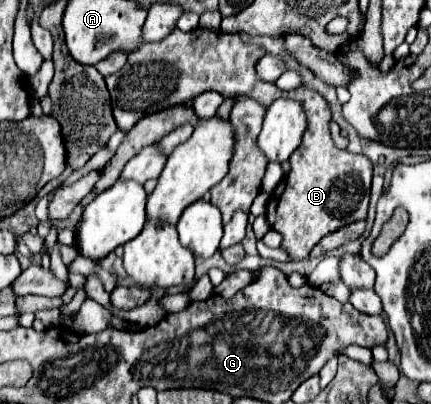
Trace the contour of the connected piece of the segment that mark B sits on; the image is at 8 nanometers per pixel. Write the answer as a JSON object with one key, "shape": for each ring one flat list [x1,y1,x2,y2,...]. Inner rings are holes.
{"shape":[[297,88,285,92,285,96,303,104,309,126,303,132,303,142,299,144,297,152,293,152,289,158,291,172,279,182,271,196,267,220,271,228,283,236,281,248,289,254,289,258,303,260,325,234,335,232,351,222,365,220,373,166,363,154,335,148,329,134,331,110,319,92]]}

